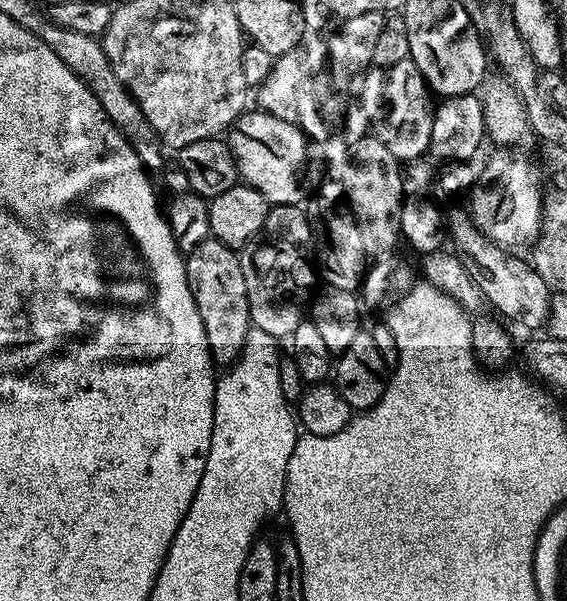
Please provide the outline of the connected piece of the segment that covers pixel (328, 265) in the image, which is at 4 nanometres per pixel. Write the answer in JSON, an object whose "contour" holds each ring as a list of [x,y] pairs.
{"contour":[[[320,181],[310,195],[305,209],[308,218],[311,219],[311,236],[317,255],[318,277],[322,279],[326,285],[332,286],[333,288],[345,288],[346,290],[358,291],[360,287],[362,287],[365,275],[368,273],[367,261],[369,261],[369,255],[365,244],[361,240],[361,228],[357,228],[357,220],[353,216],[351,205],[347,203],[342,181]]]}

